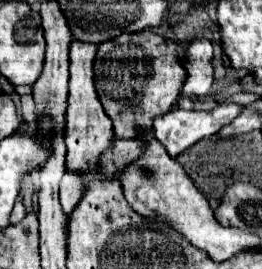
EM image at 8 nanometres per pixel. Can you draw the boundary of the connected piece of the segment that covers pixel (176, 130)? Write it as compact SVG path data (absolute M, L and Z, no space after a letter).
M219 104L211 112L173 108L165 116L155 118L153 136L165 146L171 158L177 158L199 140L217 134L225 124L233 122L241 110L241 104Z

